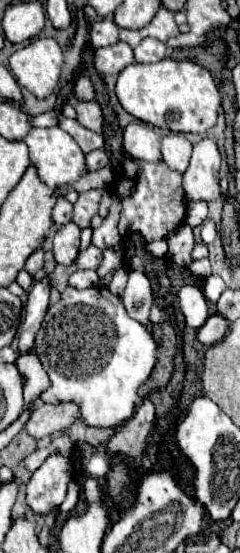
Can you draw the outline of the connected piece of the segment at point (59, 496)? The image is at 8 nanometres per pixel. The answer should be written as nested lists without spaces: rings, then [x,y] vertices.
[[[62,455],[48,457],[40,469],[34,471],[28,481],[26,501],[32,513],[48,515],[52,509],[60,507],[66,497],[68,483],[72,481],[72,463]]]

